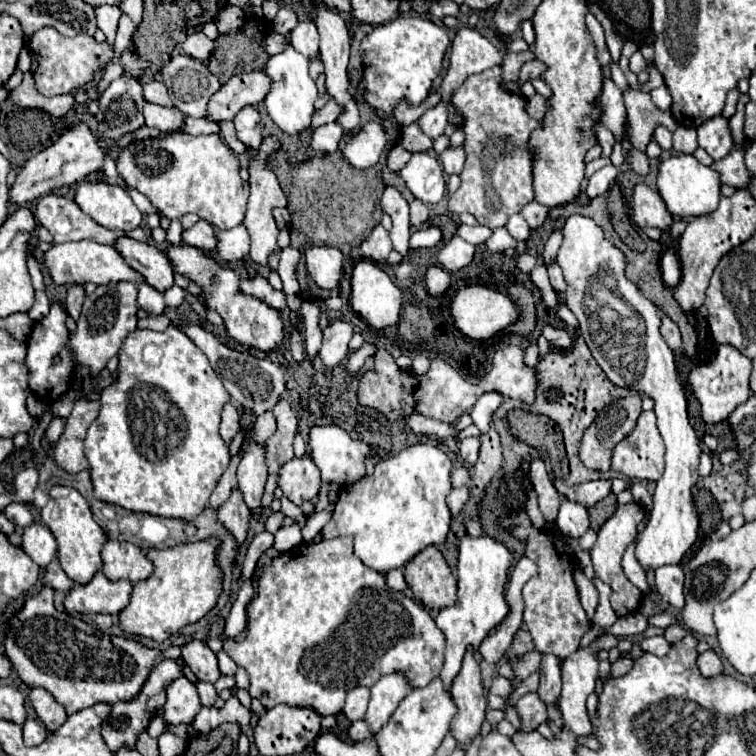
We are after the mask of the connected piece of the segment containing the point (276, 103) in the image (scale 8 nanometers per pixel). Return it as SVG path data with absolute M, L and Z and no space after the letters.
M287 45L285 53L271 55L265 67L267 75L273 79L271 93L265 97L267 113L283 133L293 135L293 137L299 137L309 131L311 117L315 113L313 103L317 101L317 87L315 87L315 81L309 77L307 67L309 67L309 59L297 53L291 45Z

